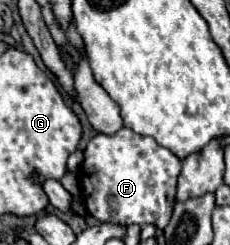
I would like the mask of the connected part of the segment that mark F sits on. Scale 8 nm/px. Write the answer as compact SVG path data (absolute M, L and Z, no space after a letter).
M121 128L111 136L95 134L83 154L85 160L79 172L79 182L83 186L87 212L93 218L117 224L167 226L175 206L177 176L181 172L181 160L173 152L159 146L151 136Z

